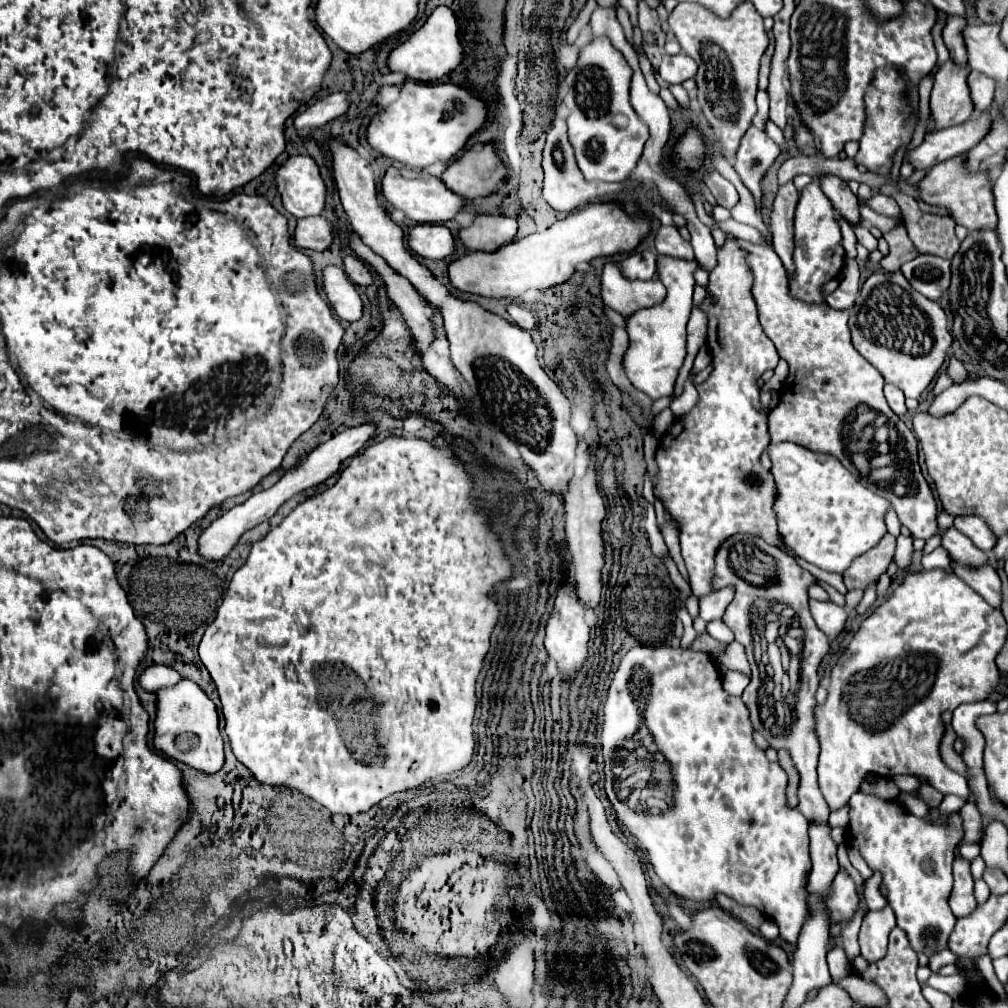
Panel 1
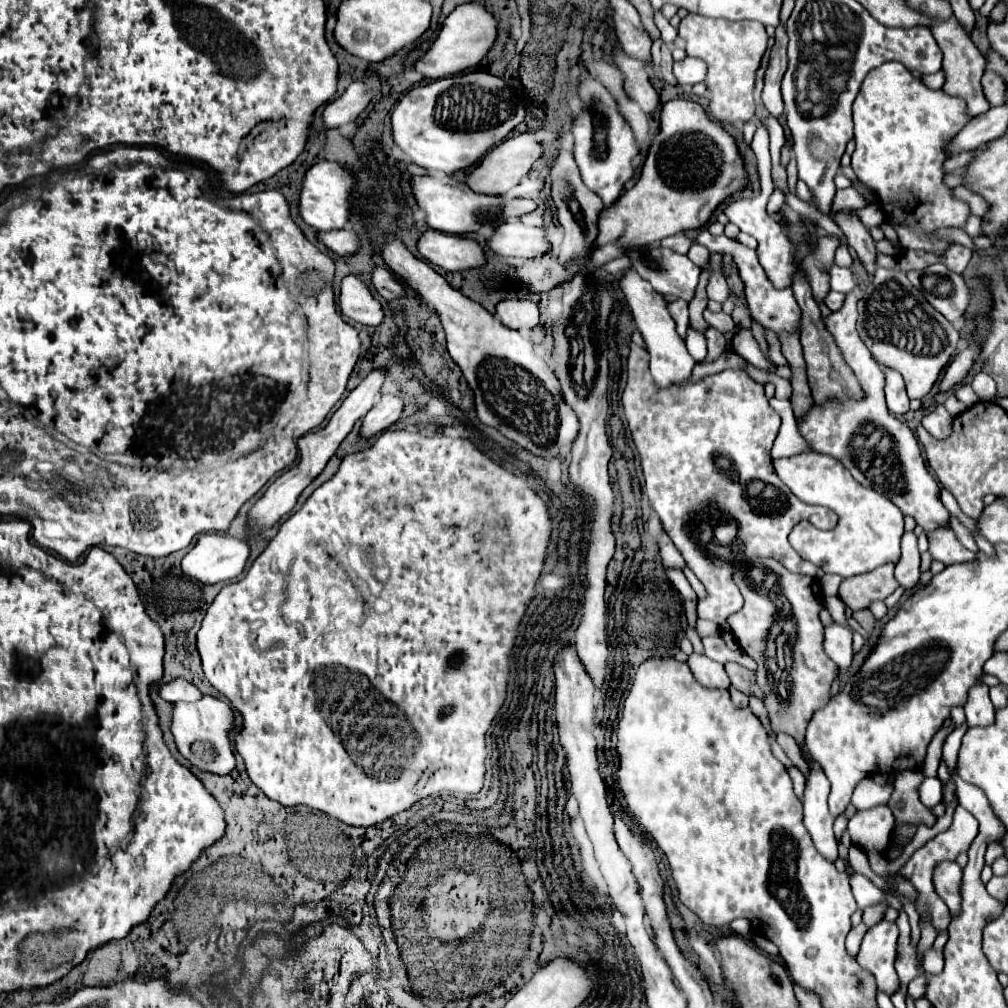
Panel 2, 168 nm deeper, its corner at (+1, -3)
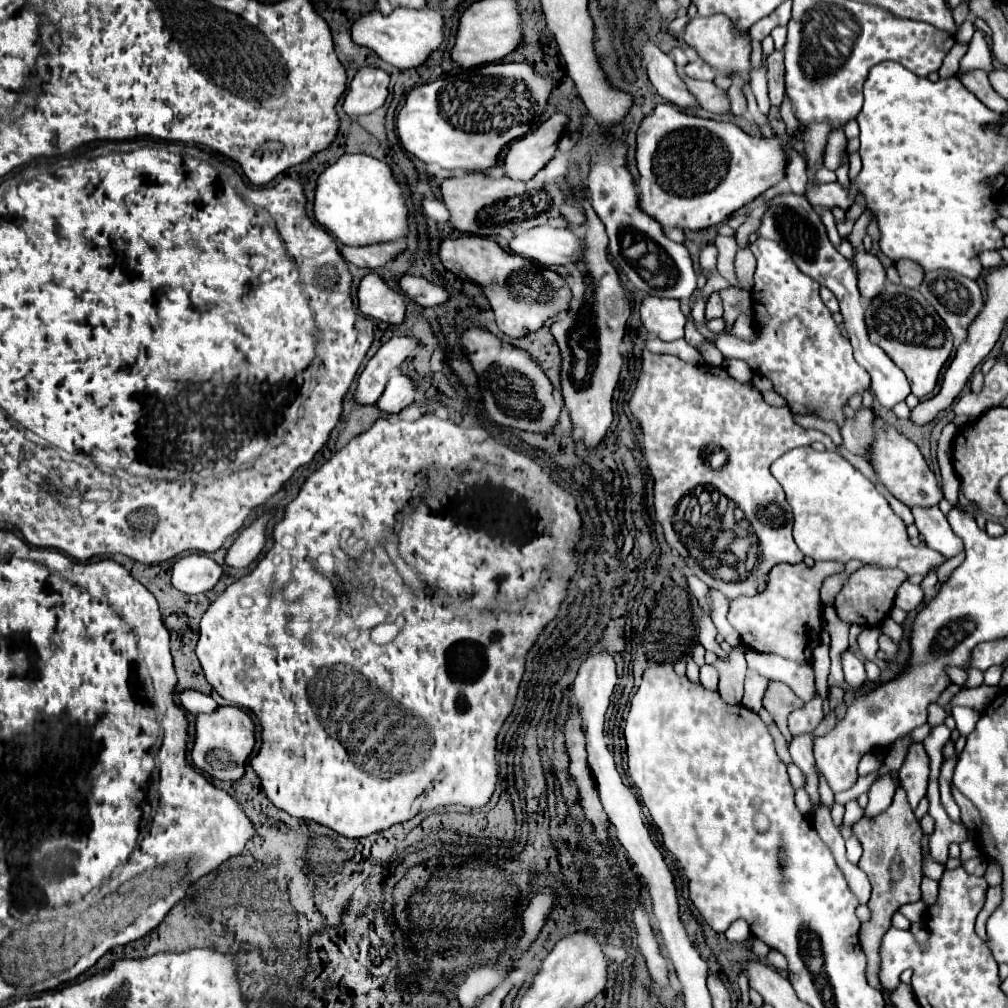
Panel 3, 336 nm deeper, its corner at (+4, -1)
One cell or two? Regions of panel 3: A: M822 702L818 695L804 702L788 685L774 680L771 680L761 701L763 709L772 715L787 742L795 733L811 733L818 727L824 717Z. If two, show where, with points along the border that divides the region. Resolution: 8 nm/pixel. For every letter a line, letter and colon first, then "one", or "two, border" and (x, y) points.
A: two, border (805, 704), (792, 710), (787, 717), (788, 731), (792, 734)

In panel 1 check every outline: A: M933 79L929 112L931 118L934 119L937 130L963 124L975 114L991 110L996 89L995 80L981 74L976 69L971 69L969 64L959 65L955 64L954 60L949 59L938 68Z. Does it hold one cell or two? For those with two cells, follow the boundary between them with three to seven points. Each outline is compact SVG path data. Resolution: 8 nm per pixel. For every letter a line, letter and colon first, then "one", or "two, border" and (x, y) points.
A: two, border (971, 69), (966, 81), (976, 113)

